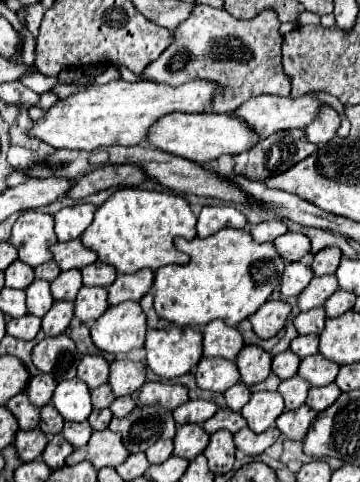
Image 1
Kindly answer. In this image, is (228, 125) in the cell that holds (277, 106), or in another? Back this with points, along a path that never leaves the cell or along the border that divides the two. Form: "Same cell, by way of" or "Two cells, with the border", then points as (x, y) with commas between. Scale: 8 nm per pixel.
Two cells, with the border (233, 114), (235, 117), (241, 119), (241, 121), (244, 121), (247, 124), (247, 127), (249, 127), (249, 129), (252, 129), (257, 134), (258, 142)

